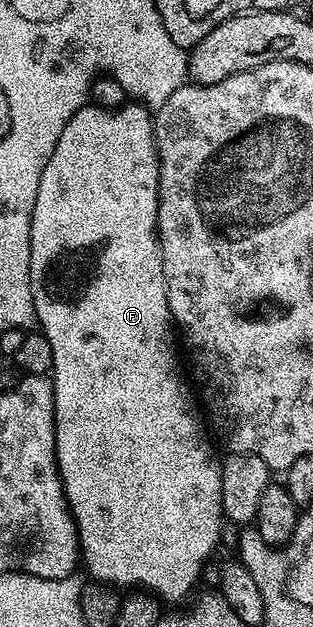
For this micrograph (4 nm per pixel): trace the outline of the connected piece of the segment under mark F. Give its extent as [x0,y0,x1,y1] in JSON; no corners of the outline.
[29,101,223,604]

